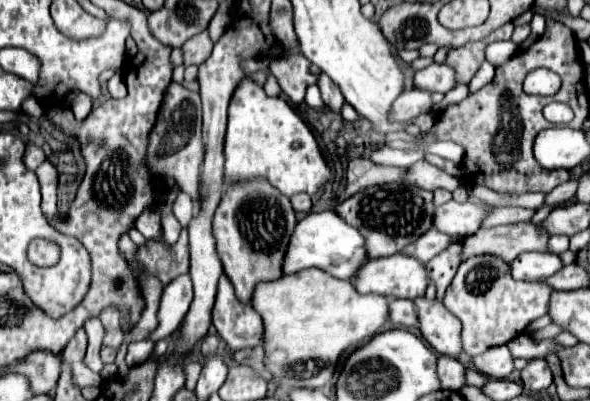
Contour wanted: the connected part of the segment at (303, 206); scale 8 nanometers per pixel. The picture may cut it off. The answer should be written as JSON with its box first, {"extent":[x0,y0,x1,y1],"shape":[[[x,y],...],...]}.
{"extent":[289,192,311,212],"shape":[[[299,192],[297,196],[291,196],[289,200],[297,212],[307,212],[311,208],[311,198],[305,196],[305,192]]]}

